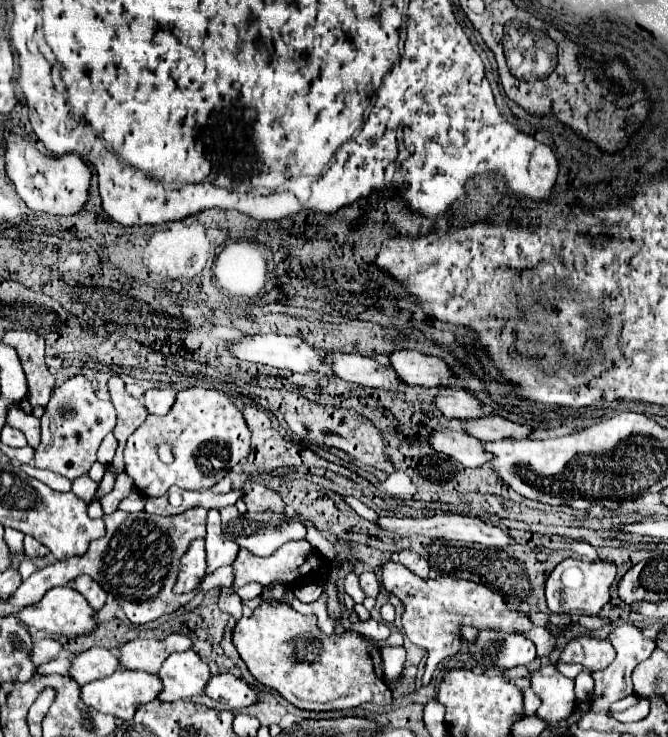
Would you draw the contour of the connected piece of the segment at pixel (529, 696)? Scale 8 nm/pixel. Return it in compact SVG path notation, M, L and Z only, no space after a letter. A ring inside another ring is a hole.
M531 687L527 691L523 691L523 697L525 697L525 715L535 715L539 705L541 705L541 699L535 697L535 693L531 691Z

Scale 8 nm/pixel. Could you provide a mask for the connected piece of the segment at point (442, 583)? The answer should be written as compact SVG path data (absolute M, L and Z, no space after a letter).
M393 561L385 563L383 567L383 583L385 589L397 595L405 605L405 613L401 621L407 639L413 645L427 649L427 667L423 673L422 685L429 685L437 665L445 657L455 655L457 649L461 647L459 631L457 631L459 625L471 625L475 629L495 629L503 633L521 633L535 643L537 657L545 657L555 649L555 637L547 629L531 623L529 617L507 609L503 605L503 597L499 593L493 593L485 585L477 585L463 579L451 579L451 577L421 579L411 571L407 571L403 565Z

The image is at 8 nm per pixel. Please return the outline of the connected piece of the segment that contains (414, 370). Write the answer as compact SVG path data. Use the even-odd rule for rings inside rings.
M399 349L389 353L389 365L395 369L397 377L415 387L437 387L439 379L449 379L453 377L451 369L447 363L439 357L423 355L419 351L411 349Z

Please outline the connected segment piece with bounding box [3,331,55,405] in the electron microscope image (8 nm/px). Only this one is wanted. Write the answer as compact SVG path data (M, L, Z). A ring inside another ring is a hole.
M5 331L3 343L11 345L25 369L27 379L27 399L31 405L45 405L53 391L53 377L45 365L45 341L35 331ZM21 333L31 333L31 337L21 337Z

